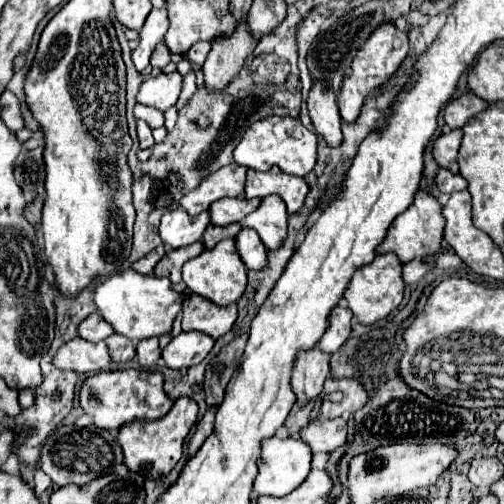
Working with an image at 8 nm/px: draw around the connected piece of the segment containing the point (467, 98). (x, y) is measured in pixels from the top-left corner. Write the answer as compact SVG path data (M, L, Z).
M466 93L454 101L450 101L444 109L444 121L452 129L462 129L472 117L482 113L488 107L486 101L476 97L474 93Z

